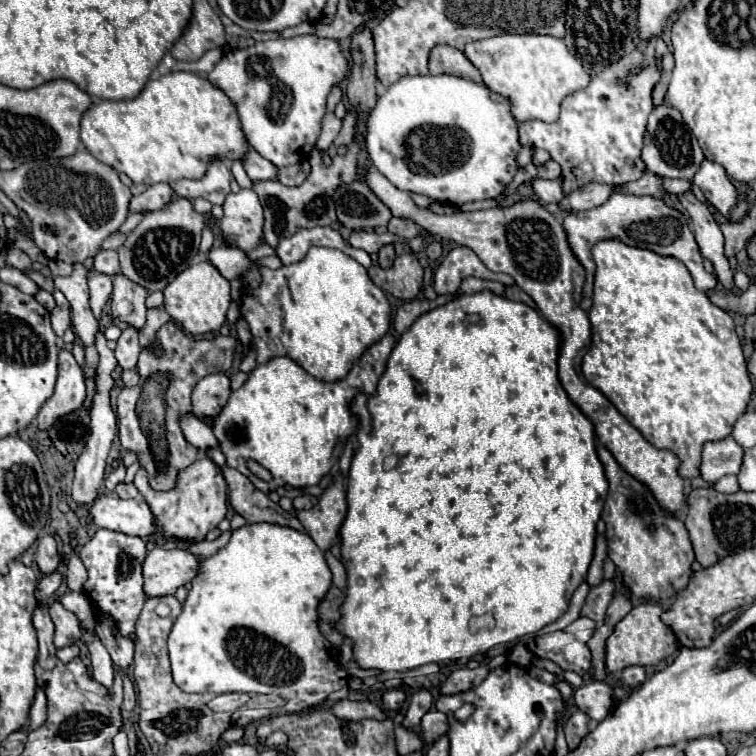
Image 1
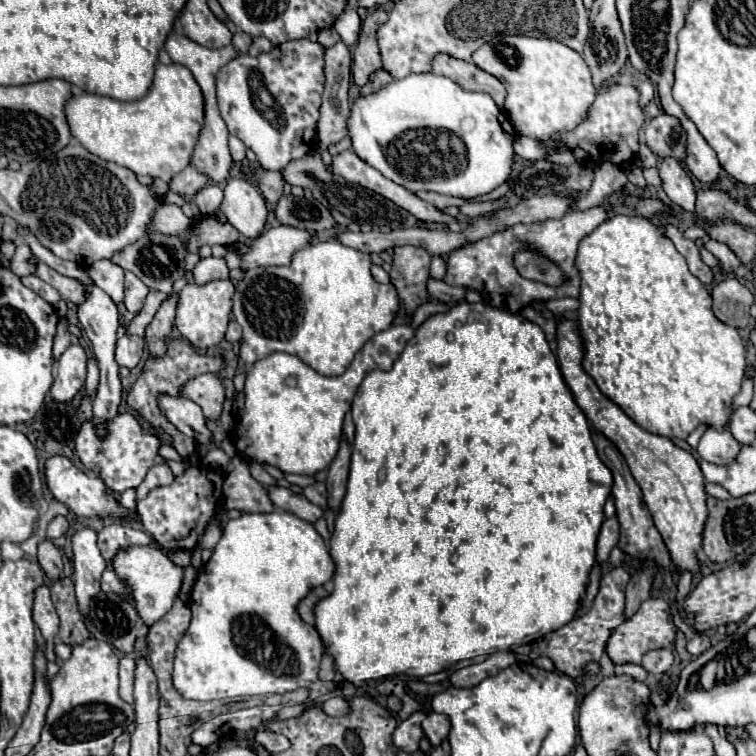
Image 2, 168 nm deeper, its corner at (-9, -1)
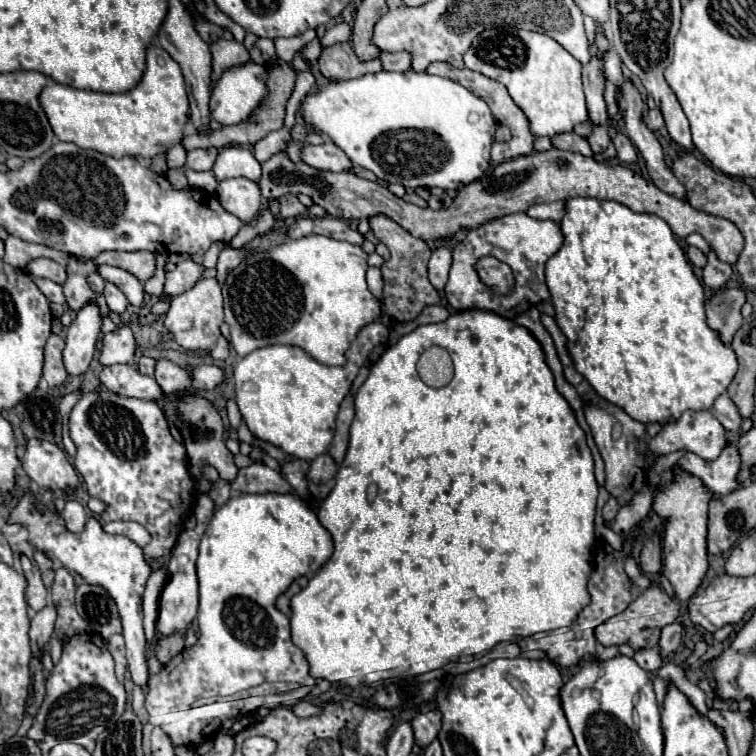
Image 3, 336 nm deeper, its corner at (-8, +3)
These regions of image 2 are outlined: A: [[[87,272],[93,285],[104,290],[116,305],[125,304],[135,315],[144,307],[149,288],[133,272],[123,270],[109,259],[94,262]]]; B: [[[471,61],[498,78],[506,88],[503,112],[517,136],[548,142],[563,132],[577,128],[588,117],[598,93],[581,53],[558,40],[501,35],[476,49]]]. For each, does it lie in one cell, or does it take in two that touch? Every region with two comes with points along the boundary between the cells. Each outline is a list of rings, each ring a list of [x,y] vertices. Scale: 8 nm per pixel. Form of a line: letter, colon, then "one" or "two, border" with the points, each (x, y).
A: two, border (125, 271), (124, 287), (123, 302)
B: one

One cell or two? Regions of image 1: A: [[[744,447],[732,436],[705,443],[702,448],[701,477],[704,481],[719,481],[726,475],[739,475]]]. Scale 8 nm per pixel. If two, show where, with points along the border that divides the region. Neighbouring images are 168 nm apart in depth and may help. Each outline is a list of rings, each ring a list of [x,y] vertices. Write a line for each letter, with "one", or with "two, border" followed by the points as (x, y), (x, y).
A: one

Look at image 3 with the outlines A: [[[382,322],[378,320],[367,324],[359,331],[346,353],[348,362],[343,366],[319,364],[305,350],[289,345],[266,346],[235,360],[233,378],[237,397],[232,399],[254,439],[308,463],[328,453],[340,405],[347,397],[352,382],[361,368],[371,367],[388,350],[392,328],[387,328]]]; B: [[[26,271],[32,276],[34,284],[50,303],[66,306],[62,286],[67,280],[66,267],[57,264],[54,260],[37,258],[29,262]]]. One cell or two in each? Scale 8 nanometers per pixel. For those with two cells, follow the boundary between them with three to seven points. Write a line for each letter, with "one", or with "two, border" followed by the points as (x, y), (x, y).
A: one
B: two, border (32, 277), (46, 277), (61, 285)

